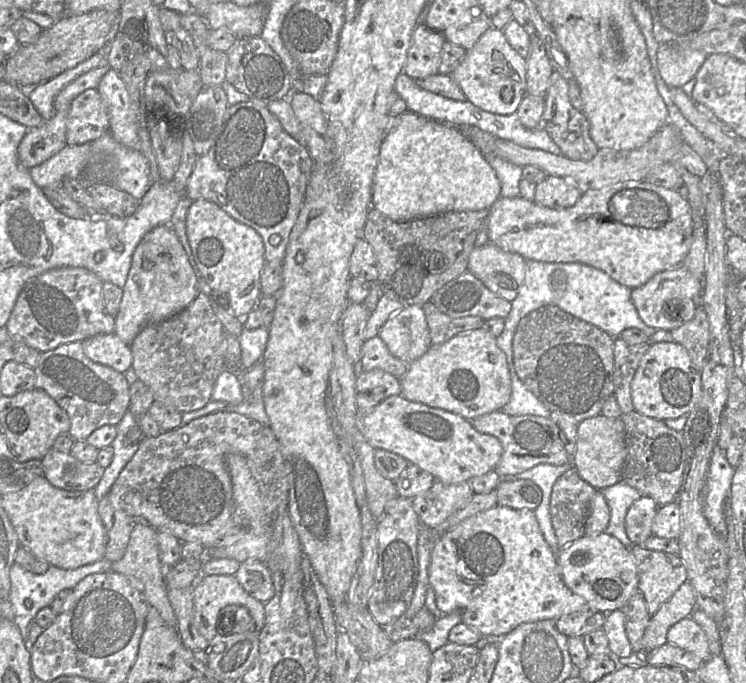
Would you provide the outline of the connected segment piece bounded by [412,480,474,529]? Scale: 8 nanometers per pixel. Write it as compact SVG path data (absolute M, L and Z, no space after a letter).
M435 480L430 489L412 499L412 506L423 525L436 529L473 494L468 482L445 484Z

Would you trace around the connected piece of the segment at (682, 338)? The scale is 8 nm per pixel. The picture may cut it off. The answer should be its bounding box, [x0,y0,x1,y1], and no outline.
[670,307,710,372]

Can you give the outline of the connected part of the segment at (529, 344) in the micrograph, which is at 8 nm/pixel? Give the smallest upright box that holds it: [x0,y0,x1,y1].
[512,305,614,425]

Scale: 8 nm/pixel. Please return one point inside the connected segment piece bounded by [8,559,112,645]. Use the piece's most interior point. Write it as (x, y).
(29, 592)

